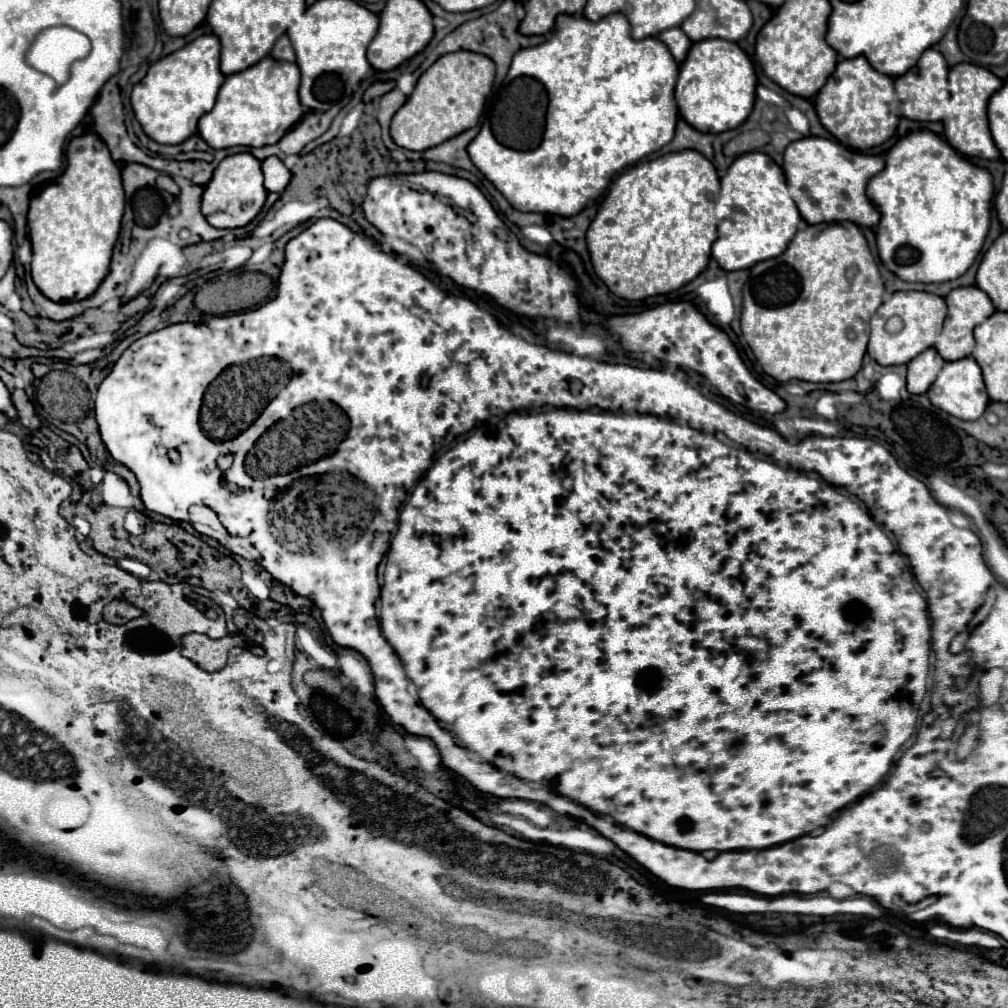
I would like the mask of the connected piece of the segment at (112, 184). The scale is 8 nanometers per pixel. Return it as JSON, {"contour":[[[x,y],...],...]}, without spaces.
{"contour":[[[88,133],[88,135],[76,137],[74,141],[70,141],[68,151],[66,151],[66,159],[68,159],[68,165],[66,165],[64,175],[62,175],[58,181],[54,181],[54,183],[50,183],[48,187],[44,187],[42,193],[36,195],[36,197],[30,201],[30,211],[28,211],[28,229],[30,229],[30,241],[32,241],[32,279],[34,279],[36,287],[42,291],[42,295],[46,295],[46,297],[52,299],[52,301],[80,301],[80,299],[90,297],[90,295],[98,289],[98,285],[104,281],[104,277],[106,277],[108,271],[110,271],[112,249],[114,249],[114,243],[116,243],[116,239],[118,239],[118,233],[120,233],[120,219],[122,219],[122,213],[124,213],[124,189],[122,189],[120,169],[118,169],[116,163],[112,161],[108,147],[104,145],[104,141],[102,141],[98,135]]]}

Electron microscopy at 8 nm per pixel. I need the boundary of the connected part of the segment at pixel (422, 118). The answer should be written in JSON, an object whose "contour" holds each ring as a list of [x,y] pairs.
{"contour":[[[456,51],[440,57],[418,81],[414,93],[398,109],[392,119],[390,135],[398,147],[410,151],[426,151],[462,131],[474,127],[486,103],[486,95],[494,83],[494,63],[472,51]]]}

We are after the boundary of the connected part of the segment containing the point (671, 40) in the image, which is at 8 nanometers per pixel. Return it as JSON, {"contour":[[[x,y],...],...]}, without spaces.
{"contour":[[[674,27],[674,29],[666,29],[658,35],[658,39],[670,49],[670,53],[674,55],[674,59],[678,63],[682,63],[688,55],[688,49],[690,49],[690,39],[684,35],[684,31],[680,27]]]}

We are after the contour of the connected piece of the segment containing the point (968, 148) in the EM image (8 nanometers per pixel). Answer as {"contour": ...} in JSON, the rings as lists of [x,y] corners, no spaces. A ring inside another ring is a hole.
{"contour":[[[958,63],[952,69],[948,65],[948,91],[950,91],[950,99],[946,105],[946,115],[942,121],[927,121],[944,123],[944,137],[946,141],[956,147],[956,151],[960,151],[966,157],[980,157],[980,159],[990,159],[990,161],[1002,161],[1000,151],[990,135],[988,129],[988,117],[986,117],[986,105],[988,99],[992,97],[992,93],[996,93],[1002,87],[1002,81],[990,73],[984,67],[972,65],[972,63]]]}

